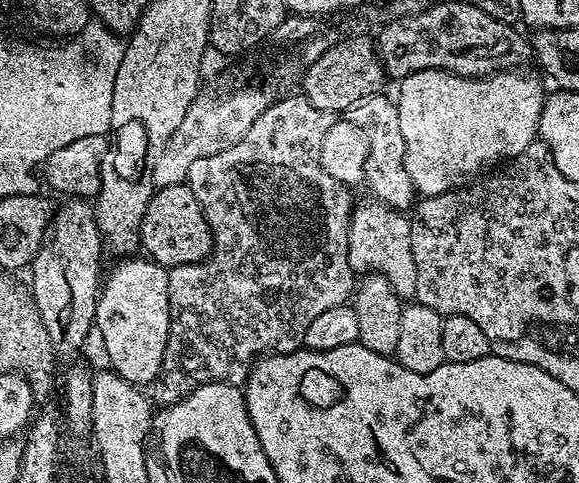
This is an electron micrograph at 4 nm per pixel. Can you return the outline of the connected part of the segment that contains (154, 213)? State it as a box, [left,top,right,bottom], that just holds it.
[140,184,212,268]

